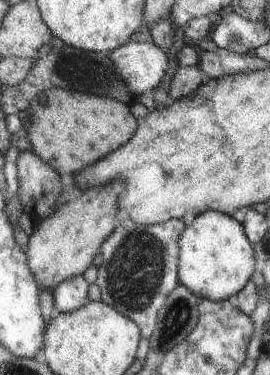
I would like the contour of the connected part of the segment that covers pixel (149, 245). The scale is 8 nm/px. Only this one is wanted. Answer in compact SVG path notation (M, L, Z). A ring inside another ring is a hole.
M126 219L116 226L99 250L103 262L95 283L101 288L101 300L135 322L142 338L149 338L154 332L158 311L178 286L179 238L184 227L182 219L153 225L139 225Z

